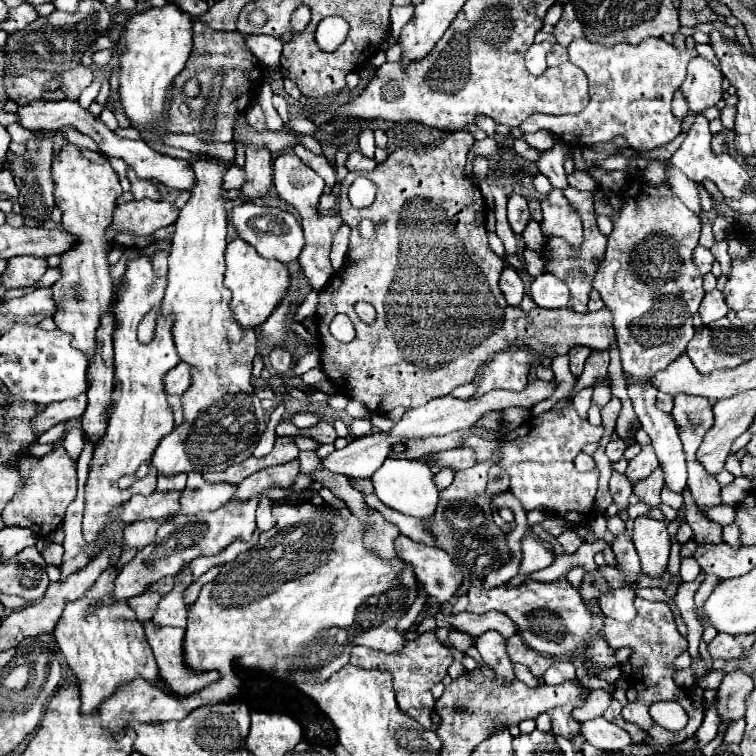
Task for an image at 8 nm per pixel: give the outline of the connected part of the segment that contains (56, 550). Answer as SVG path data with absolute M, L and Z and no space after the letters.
M48 543L42 551L40 551L40 555L44 557L44 561L48 563L48 565L60 565L62 563L62 545L56 545L56 543Z

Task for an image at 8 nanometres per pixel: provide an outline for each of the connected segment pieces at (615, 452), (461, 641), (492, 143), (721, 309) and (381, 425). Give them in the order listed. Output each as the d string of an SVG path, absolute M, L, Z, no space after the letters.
M622 439L612 440L606 446L605 453L611 462L616 462L623 457L625 448L626 446Z
M450 631L450 641L452 641L452 645L454 645L460 653L464 653L464 651L472 645L470 637L468 637L466 633L460 633L460 631Z
M486 137L484 141L476 141L472 151L474 151L476 155L482 155L482 157L492 157L492 155L496 155L496 153L498 153L496 139L494 139L494 137Z
M714 289L710 293L704 295L702 299L702 305L700 305L700 317L702 317L702 323L708 327L710 323L714 323L716 319L724 317L728 313L728 305L724 303L724 293Z
M374 413L371 419L372 425L377 427L380 431L389 433L395 423L389 419L386 415L376 415Z

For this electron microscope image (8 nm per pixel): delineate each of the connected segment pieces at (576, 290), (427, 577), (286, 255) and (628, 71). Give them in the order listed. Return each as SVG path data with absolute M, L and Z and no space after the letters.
M568 187L568 189L564 189L564 195L568 197L568 201L572 201L572 205L580 213L580 217L584 217L584 245L580 249L572 249L572 247L568 247L566 241L560 241L558 237L550 237L546 243L544 257L548 259L548 271L552 271L556 277L560 277L568 285L570 299L567 307L575 312L588 313L587 304L590 299L588 295L592 291L592 277L596 275L594 259L604 257L606 237L600 233L600 229L596 225L596 211L594 211L594 195L592 193Z
M398 535L394 547L398 557L414 567L416 579L432 597L438 599L438 603L444 605L450 601L464 577L448 553L438 547L416 543L406 535Z
M244 203L232 211L232 223L234 223L236 231L240 233L240 237L246 243L250 243L266 259L290 263L290 261L298 259L298 255L304 247L302 227L296 221L296 217L288 211L280 211L280 209L272 209L272 207L258 207L254 203Z
M582 37L568 45L568 57L570 63L578 65L590 81L590 105L578 115L534 113L520 125L524 133L548 129L566 145L594 145L622 135L634 149L654 149L658 145L666 145L680 133L680 121L672 115L670 103L686 77L688 61L698 57L696 49L678 51L664 39L654 37L636 47L628 43L604 47Z

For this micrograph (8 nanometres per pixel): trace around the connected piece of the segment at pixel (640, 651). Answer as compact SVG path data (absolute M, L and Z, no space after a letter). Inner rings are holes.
M638 597L636 609L638 609L638 615L628 623L604 619L604 637L606 637L608 645L612 645L614 649L620 649L620 647L632 647L634 649L634 655L630 657L630 661L634 665L634 687L638 691L638 699L634 703L628 703L622 709L622 717L624 717L624 721L638 725L646 733L646 739L644 739L646 745L652 745L652 747L678 745L678 743L690 739L698 731L698 727L702 725L702 719L704 719L704 707L692 705L688 691L676 687L676 683L672 679L674 669L668 667L668 663L672 663L682 651L688 649L688 641L678 633L676 623L674 623L674 615L672 615L672 611L666 603L646 601L646 599ZM656 701L678 701L690 717L688 725L680 731L668 731L668 729L660 727L648 713L648 707Z

